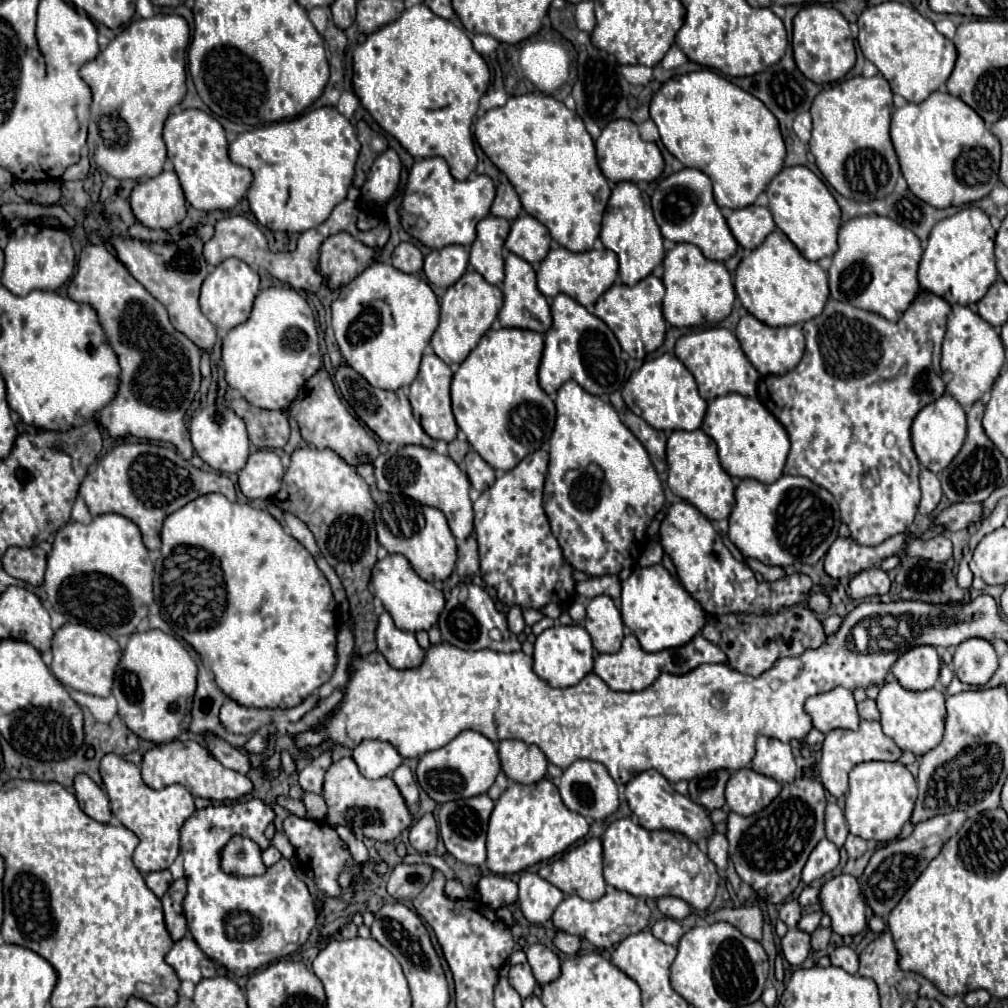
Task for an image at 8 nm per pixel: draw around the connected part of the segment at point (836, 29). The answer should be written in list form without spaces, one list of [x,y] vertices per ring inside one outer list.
[[[806,5],[794,17],[794,35],[792,35],[794,61],[798,69],[816,83],[834,83],[840,81],[856,61],[854,39],[850,39],[848,21],[840,11],[824,5]]]

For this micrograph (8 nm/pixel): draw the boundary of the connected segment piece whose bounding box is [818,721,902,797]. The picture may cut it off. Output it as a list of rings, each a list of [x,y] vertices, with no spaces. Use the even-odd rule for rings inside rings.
[[[862,721],[858,731],[834,729],[826,735],[822,745],[822,757],[818,765],[821,783],[834,797],[844,797],[848,793],[848,773],[854,765],[864,761],[896,761],[900,753],[902,751],[898,745],[888,735],[884,735],[878,721]]]

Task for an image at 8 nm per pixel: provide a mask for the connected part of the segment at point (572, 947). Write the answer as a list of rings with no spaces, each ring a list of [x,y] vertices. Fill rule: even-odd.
[[[558,931],[558,935],[554,937],[554,945],[564,955],[576,955],[580,951],[580,939],[576,935],[570,935],[570,933],[564,933],[564,931]]]

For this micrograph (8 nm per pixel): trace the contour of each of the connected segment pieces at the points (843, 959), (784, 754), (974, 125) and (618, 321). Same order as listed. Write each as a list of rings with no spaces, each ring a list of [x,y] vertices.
[[[838,947],[832,955],[830,955],[830,961],[832,965],[836,967],[842,967],[846,973],[850,975],[856,975],[858,973],[858,955],[852,947]]]
[[[760,737],[756,741],[756,755],[752,759],[752,769],[778,783],[792,783],[796,779],[796,763],[790,743],[782,743],[772,737]]]
[[[934,91],[922,103],[906,103],[902,109],[896,109],[892,115],[890,137],[900,161],[900,169],[904,179],[908,181],[910,191],[928,201],[928,205],[944,209],[944,207],[960,207],[972,201],[986,197],[992,187],[998,183],[998,167],[1000,167],[1000,143],[998,139],[986,129],[984,119],[968,107],[958,97],[950,93]]]
[[[648,275],[634,287],[628,285],[612,285],[598,301],[594,315],[600,317],[616,335],[620,341],[620,347],[630,355],[631,358],[644,360],[647,353],[656,351],[666,333],[666,321],[662,317],[662,297],[664,297],[664,283],[662,279]]]

